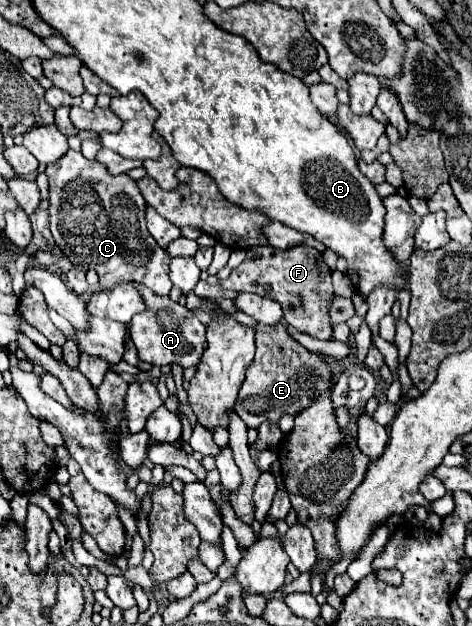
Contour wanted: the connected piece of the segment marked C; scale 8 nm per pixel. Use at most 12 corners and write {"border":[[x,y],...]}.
{"border":[[50,163],[58,249],[108,289],[168,295],[170,255],[128,175]]}

